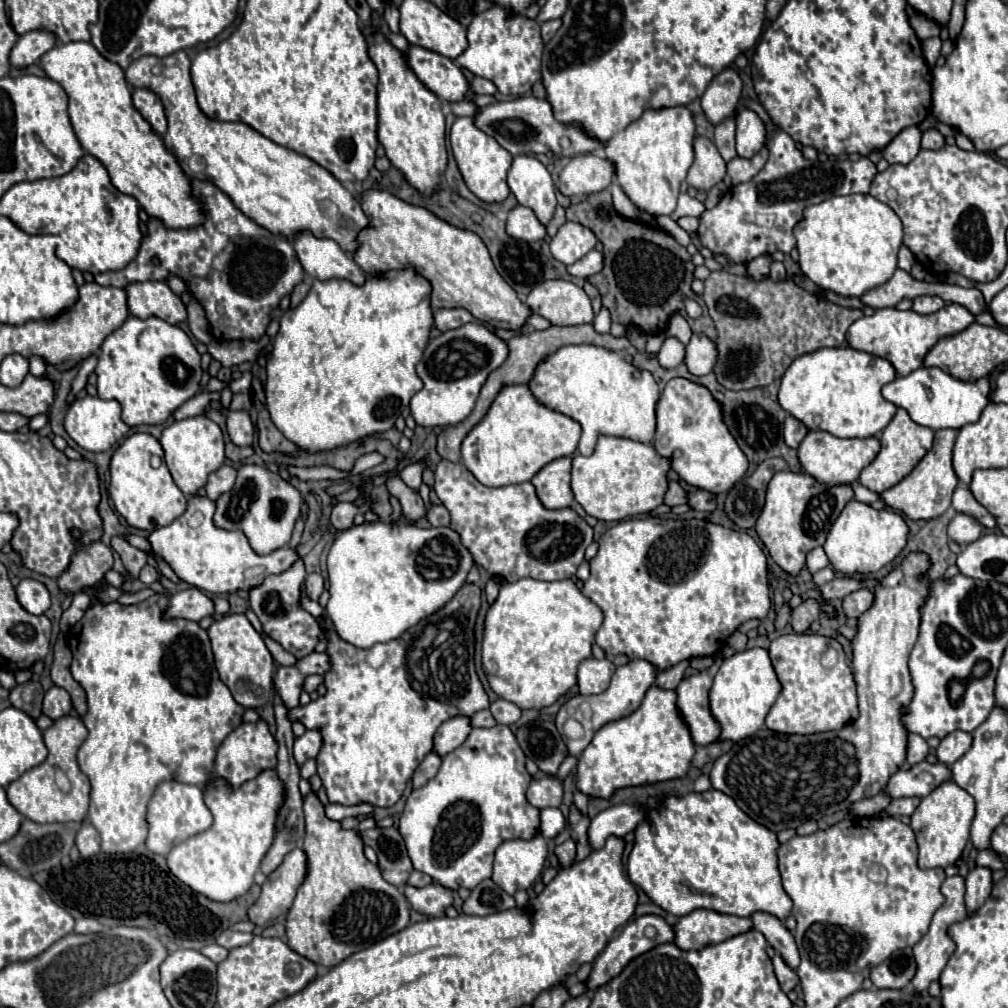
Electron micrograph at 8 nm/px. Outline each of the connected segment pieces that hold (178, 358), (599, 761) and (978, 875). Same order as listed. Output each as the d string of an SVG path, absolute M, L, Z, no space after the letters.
M128 315L126 321L102 341L98 351L98 365L94 373L98 375L98 381L96 381L98 397L116 399L122 405L122 421L128 423L130 427L164 423L174 409L178 409L184 401L196 395L202 379L200 353L196 351L194 343L180 327L170 325L158 317L140 319L134 315Z
M650 687L642 705L628 717L612 721L596 731L590 745L578 759L574 787L588 795L610 799L618 789L638 787L668 779L678 779L688 773L694 755L690 731L676 709L676 693Z
M974 867L966 877L966 909L978 909L992 891L992 871L988 867Z

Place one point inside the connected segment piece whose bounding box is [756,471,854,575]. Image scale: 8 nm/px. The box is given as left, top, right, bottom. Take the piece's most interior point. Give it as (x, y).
(798, 514)

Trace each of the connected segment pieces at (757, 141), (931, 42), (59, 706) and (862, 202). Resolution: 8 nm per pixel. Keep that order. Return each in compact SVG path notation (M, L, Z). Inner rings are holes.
M744 107L736 113L736 151L740 157L752 157L766 143L768 131L756 111Z
M932 37L932 39L926 39L922 41L922 51L924 51L924 59L928 63L928 67L932 69L938 55L940 55L940 39L938 37Z
M52 687L46 695L44 695L44 705L42 705L42 713L48 715L50 719L60 719L64 715L68 715L68 711L72 709L70 703L70 695L60 689L60 687Z
M844 195L830 197L820 205L812 205L804 211L804 221L794 229L800 251L802 273L822 291L834 291L842 297L862 297L866 291L880 287L896 271L896 255L902 245L902 221L886 205L870 195Z

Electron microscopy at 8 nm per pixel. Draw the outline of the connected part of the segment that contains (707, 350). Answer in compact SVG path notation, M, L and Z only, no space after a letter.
M692 335L690 343L686 345L684 363L688 371L696 377L708 375L716 363L716 347L706 335Z

